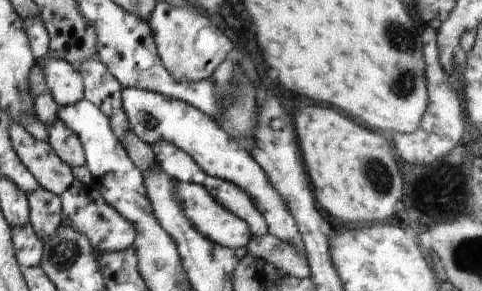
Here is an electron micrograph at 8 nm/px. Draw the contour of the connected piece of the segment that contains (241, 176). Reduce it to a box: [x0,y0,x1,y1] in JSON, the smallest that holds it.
[121,88,305,252]

